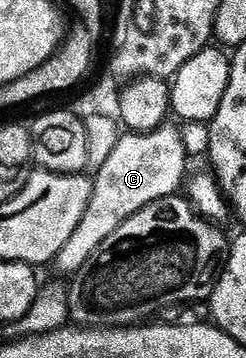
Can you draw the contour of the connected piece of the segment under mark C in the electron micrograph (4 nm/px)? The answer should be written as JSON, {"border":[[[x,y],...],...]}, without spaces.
{"border":[[[164,123],[153,131],[122,134],[103,167],[94,174],[94,189],[85,216],[53,261],[53,267],[66,277],[73,277],[84,267],[97,246],[133,213],[148,207],[155,200],[176,194],[186,180],[187,163],[189,157],[185,153],[182,132],[170,123]]]}

